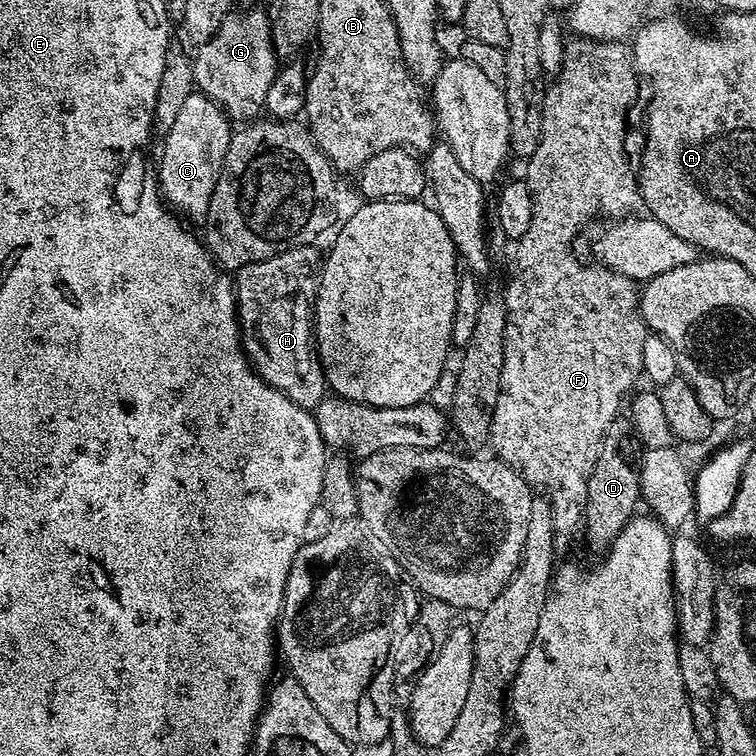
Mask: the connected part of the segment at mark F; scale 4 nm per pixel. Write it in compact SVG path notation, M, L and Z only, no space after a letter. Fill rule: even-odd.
M587 38L569 39L564 46L563 67L555 73L553 84L547 85L544 94L544 117L542 118L542 134L538 138L538 150L526 162L526 179L528 189L534 202L534 214L530 218L530 230L522 234L520 240L515 241L516 248L516 273L508 284L508 293L502 296L502 303L508 309L508 321L504 331L504 349L502 350L502 382L496 409L492 415L492 430L490 433L491 447L496 447L495 455L504 463L509 464L515 472L523 478L533 489L541 488L543 495L552 505L552 517L554 518L554 530L556 531L556 551L564 554L568 548L568 536L572 531L581 527L584 518L584 507L586 506L586 490L590 474L594 474L594 462L598 462L598 454L602 454L602 442L606 438L606 430L618 419L616 412L624 395L636 384L636 379L641 379L644 367L642 366L642 346L646 346L646 338L650 334L648 327L638 311L640 306L640 292L637 285L627 276L609 274L607 271L596 268L579 268L572 261L568 251L576 240L583 224L591 222L595 216L610 216L606 218L624 218L635 213L641 207L640 185L634 164L628 161L624 153L624 127L628 124L628 111L636 100L636 80L638 73L632 62L629 49L620 42L601 42Z

